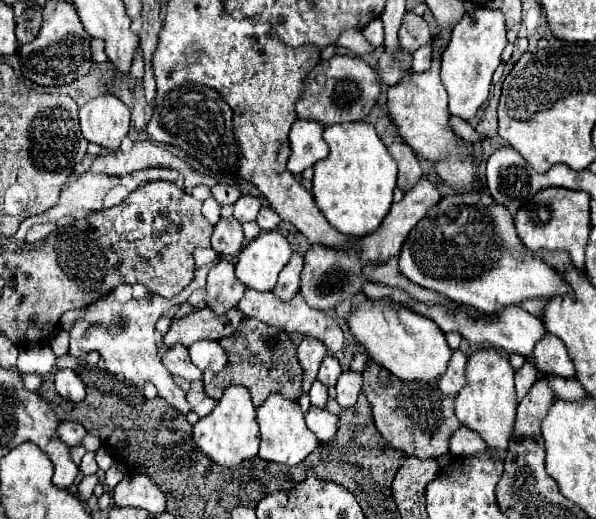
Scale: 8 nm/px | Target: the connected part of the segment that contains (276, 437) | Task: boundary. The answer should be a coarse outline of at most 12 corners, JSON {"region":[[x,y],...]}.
{"region":[[272,392],[256,410],[262,460],[296,466],[318,446],[300,404]]}

